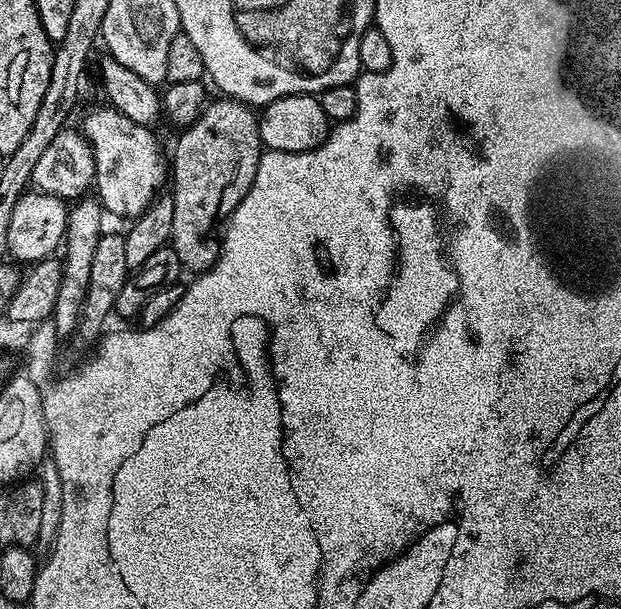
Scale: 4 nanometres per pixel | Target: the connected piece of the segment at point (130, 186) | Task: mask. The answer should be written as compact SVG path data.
M103 107L90 109L84 116L82 127L82 135L92 145L94 154L94 192L105 213L135 218L150 207L163 184L165 187L170 168L165 153L163 156L156 145L149 125L130 122L130 118L116 108Z

